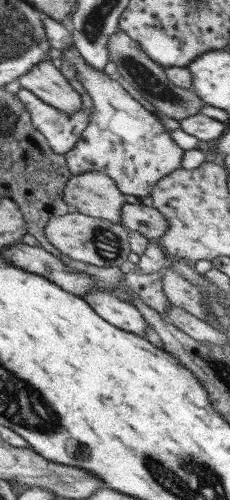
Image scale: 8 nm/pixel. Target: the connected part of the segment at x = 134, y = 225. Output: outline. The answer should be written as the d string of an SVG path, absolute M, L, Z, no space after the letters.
M124 203L120 207L120 223L131 231L136 231L149 239L157 239L168 229L168 221L154 206L143 206L141 203Z

